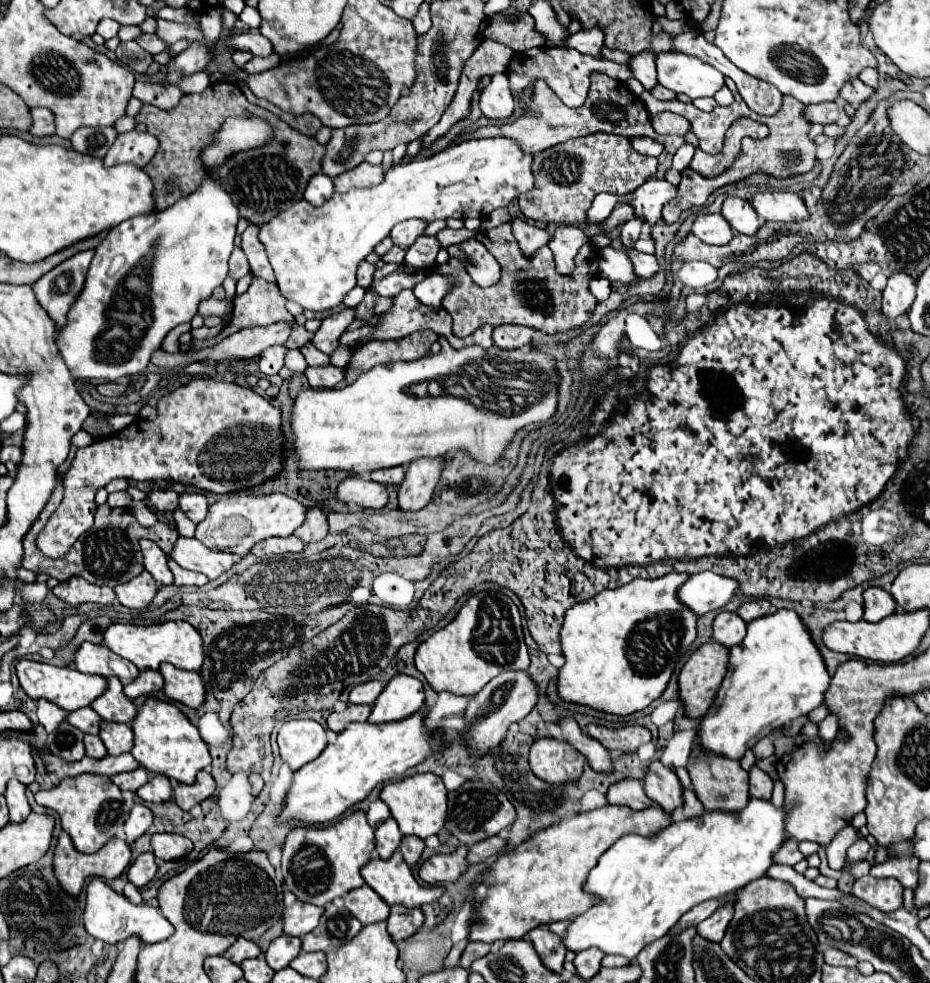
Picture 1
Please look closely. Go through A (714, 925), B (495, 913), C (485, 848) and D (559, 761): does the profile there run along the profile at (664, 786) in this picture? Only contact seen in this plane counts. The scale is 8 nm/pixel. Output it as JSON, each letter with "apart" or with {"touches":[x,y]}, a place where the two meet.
{"A":"apart","B":{"touches":[663,808]},"C":"apart","D":"apart"}

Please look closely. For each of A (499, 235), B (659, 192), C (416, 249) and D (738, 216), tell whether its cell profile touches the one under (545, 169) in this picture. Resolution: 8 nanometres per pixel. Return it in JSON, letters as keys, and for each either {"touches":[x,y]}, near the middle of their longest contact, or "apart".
{"A":"apart","B":{"touches":[639,186]},"C":"apart","D":"apart"}

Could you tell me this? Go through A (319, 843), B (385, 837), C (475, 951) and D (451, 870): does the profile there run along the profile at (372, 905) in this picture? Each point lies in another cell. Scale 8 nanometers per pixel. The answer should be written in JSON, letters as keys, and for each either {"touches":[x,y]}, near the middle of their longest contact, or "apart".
{"A":{"touches":[351,889]},"B":"apart","C":"apart","D":"apart"}

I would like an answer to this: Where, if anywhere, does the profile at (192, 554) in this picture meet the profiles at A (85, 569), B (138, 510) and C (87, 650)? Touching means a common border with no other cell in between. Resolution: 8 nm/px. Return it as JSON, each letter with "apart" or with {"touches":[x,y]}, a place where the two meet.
{"A":{"touches":[174,544]},"B":"apart","C":"apart"}

